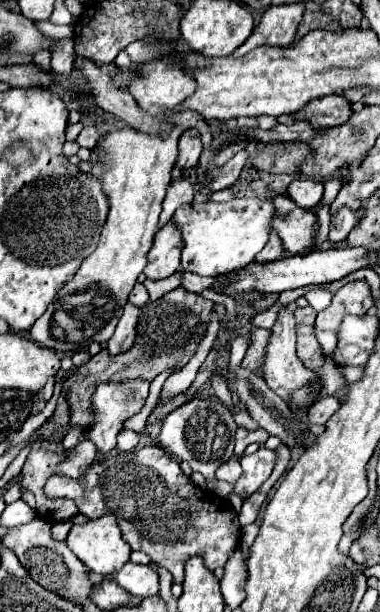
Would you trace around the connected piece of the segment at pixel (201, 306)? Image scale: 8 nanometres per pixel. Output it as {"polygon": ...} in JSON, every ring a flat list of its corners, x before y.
{"polygon":[[177,287,155,303,147,303,139,317,139,337,131,351,121,355,109,355,101,351,91,361,71,373,63,389,67,389,67,401,71,407,71,425,91,427,91,395,99,383,123,381,123,379,155,379,169,367,185,367,195,353,195,347,205,337,207,321,213,311,213,303]]}

